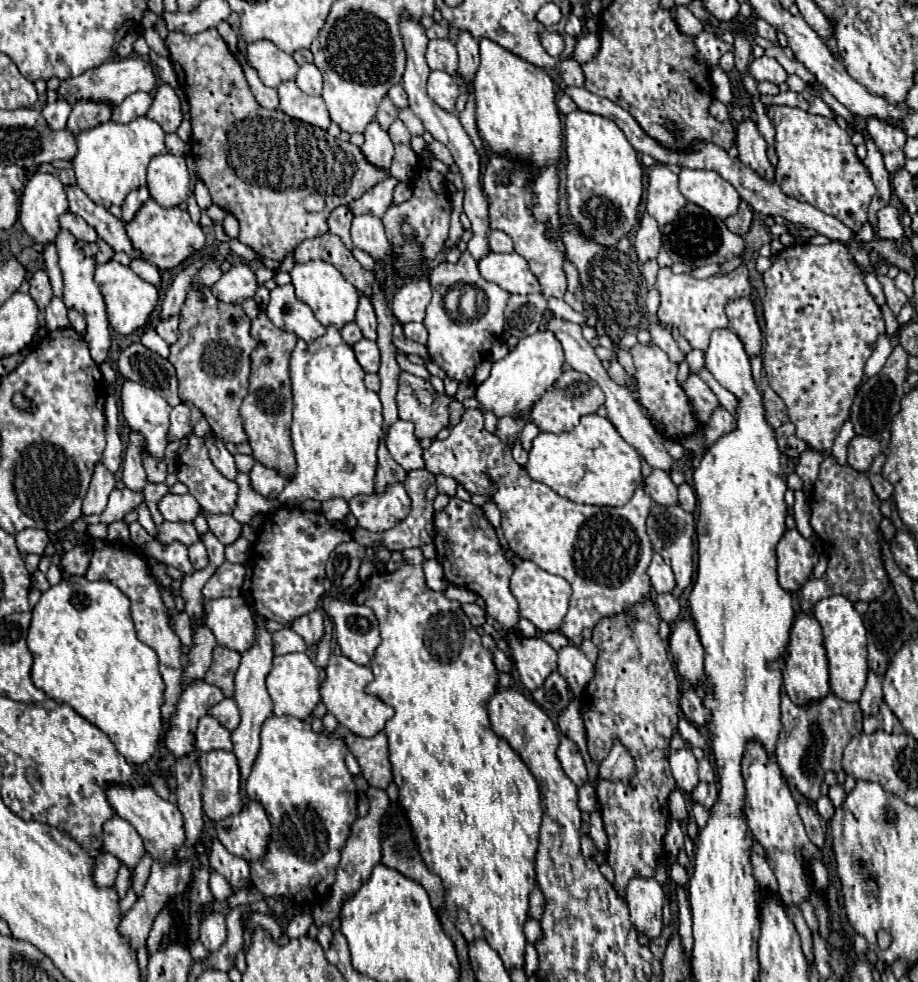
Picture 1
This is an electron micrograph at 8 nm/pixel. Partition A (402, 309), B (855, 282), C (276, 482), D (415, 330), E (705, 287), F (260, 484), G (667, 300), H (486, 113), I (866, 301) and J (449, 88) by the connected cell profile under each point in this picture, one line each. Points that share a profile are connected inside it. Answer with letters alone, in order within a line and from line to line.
A
B I
C F
D
E G
H
J

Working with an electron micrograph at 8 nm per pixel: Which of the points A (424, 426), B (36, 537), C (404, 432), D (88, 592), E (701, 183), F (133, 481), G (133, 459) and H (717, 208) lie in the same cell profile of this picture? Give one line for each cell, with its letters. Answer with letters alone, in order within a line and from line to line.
A
B
C
D
E H
F G

